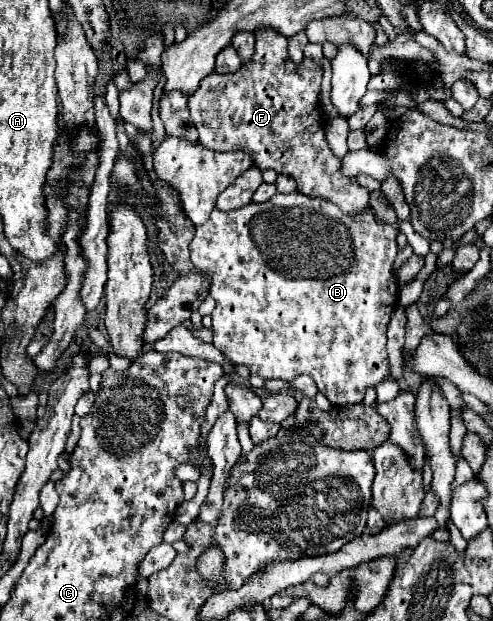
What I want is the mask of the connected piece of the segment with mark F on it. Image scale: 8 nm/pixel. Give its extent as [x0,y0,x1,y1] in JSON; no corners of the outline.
[189,27,369,213]

